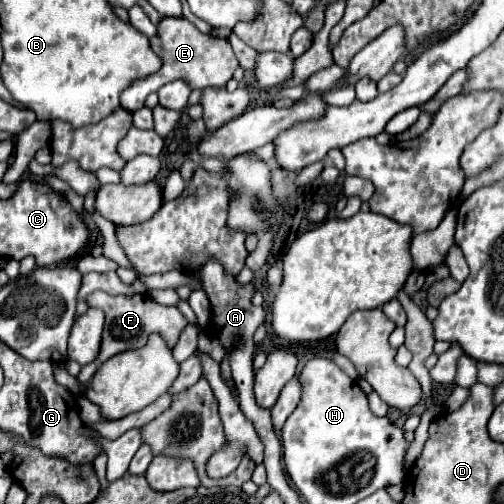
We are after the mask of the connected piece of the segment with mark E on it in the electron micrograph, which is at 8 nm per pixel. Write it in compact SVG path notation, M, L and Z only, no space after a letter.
M162 18L158 24L158 34L150 38L152 50L162 56L162 68L154 74L150 74L146 80L134 82L130 88L126 88L120 96L122 108L128 112L140 110L144 106L144 100L148 94L158 92L164 84L172 80L186 80L192 90L202 90L202 88L224 88L226 82L232 78L234 70L238 68L238 60L228 44L228 40L218 40L210 38L208 34L198 32L194 24L190 24L184 18Z

